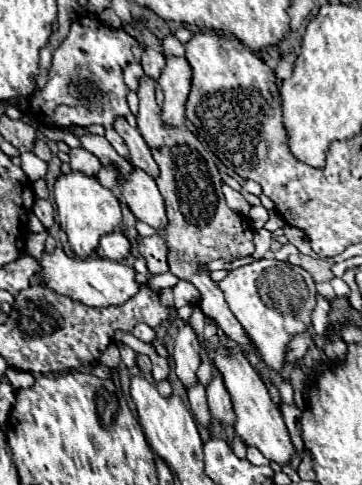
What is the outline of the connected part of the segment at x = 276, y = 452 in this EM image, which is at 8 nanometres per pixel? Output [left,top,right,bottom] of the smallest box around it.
[213,346,295,464]

